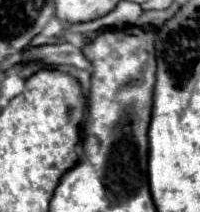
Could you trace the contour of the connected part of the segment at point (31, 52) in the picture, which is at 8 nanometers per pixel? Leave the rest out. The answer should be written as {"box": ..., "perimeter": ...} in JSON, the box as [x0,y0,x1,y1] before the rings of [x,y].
{"box":[17,42,91,70],"perimeter":[[[61,42],[61,44],[45,44],[45,46],[33,46],[27,48],[19,54],[17,58],[19,62],[43,62],[49,66],[75,66],[75,68],[85,68],[89,70],[91,64],[85,60],[81,48],[69,44],[69,42]]]}

